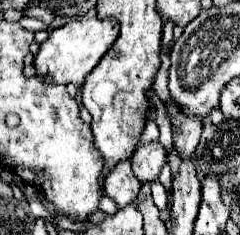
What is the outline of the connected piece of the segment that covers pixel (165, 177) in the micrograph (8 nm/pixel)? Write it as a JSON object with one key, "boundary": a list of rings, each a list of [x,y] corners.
{"boundary":[[[166,159],[165,165],[163,166],[163,168],[160,172],[158,179],[161,182],[161,184],[164,186],[164,188],[166,189],[166,192],[168,195],[168,205],[169,205],[169,209],[171,212],[171,208],[172,208],[172,204],[171,204],[171,202],[172,202],[172,183],[171,183],[172,174],[171,174],[168,159]]]}

